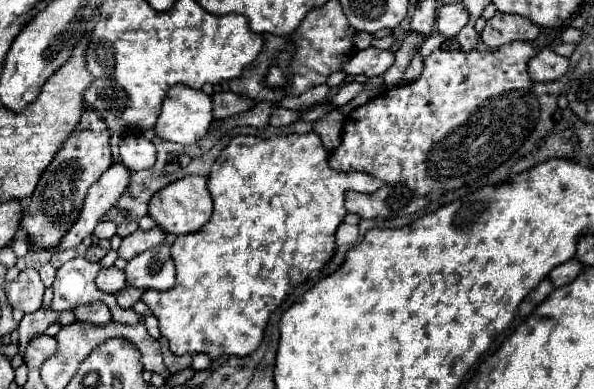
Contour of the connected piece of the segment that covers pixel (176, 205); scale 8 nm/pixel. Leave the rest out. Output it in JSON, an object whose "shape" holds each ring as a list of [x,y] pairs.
{"shape":[[[189,175],[183,177],[167,187],[163,187],[159,193],[153,195],[149,203],[149,217],[157,221],[157,227],[163,229],[169,235],[181,235],[181,233],[191,233],[199,231],[211,217],[213,203],[211,195],[207,191],[207,179],[199,175]]]}

